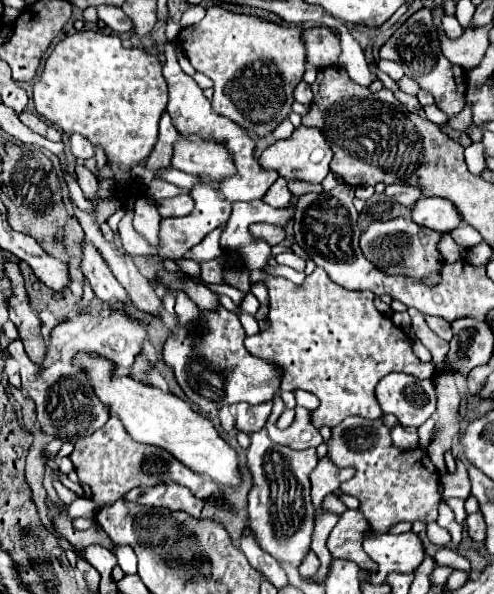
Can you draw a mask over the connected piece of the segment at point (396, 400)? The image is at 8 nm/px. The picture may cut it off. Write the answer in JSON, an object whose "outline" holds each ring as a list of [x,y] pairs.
{"outline":[[[389,373],[377,385],[377,399],[383,413],[393,413],[403,427],[419,427],[435,413],[435,387],[431,379],[417,379],[405,373]]]}

